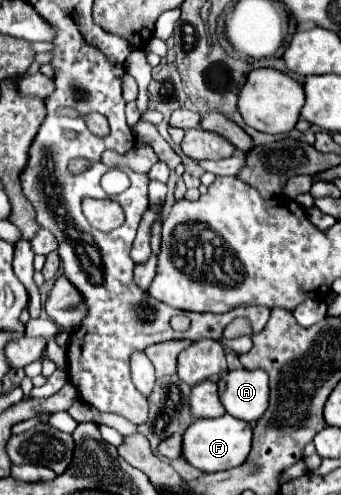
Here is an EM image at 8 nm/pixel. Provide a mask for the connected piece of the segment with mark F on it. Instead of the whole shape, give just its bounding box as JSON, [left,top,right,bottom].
[181,413,251,473]

